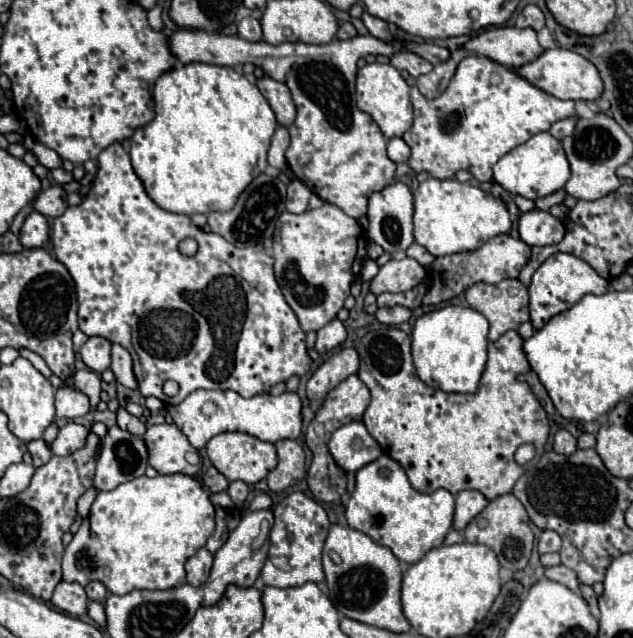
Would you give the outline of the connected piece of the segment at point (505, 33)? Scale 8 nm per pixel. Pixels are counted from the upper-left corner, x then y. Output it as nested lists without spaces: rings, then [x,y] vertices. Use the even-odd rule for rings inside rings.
[[[493,27],[469,39],[463,49],[483,55],[507,67],[519,67],[533,61],[543,49],[533,29]]]

